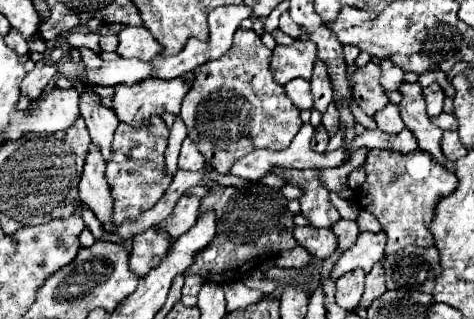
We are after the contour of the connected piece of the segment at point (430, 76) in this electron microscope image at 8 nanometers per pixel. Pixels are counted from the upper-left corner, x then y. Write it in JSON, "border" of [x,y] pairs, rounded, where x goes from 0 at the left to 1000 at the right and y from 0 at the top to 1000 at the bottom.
{"border":[[[899,223],[899,229],[890,229],[890,235],[886,235],[882,260],[886,260],[890,273],[903,273],[903,266],[911,266],[911,260],[928,260],[928,273],[937,279],[937,292],[941,292],[945,304],[954,304],[954,298],[958,298],[954,266],[945,260],[945,248],[937,241],[937,229],[932,229],[932,223]]]}

